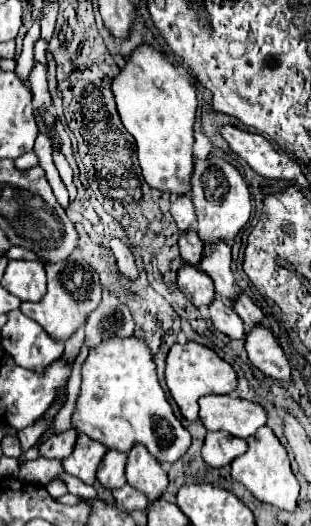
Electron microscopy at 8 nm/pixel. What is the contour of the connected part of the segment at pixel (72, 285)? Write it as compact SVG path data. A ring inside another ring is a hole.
M68 258L64 262L50 264L50 266L46 266L46 274L48 274L48 292L46 292L46 296L36 304L22 302L20 310L28 318L36 320L54 340L66 342L80 326L86 324L88 316L100 306L100 302L102 302L100 276L90 264L86 264L78 258Z

